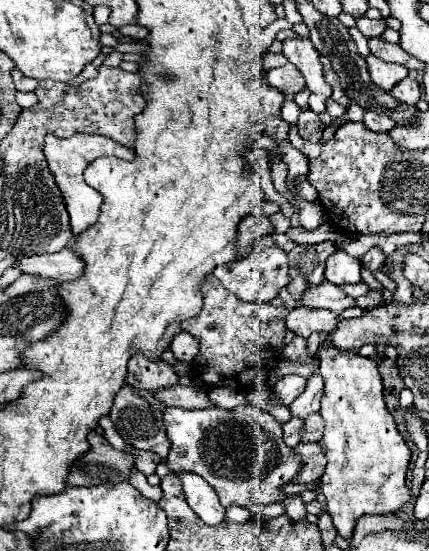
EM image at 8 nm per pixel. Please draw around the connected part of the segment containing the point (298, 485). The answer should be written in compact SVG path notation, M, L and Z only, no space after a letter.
M298 443L294 451L302 457L302 469L296 483L288 483L288 487L284 487L284 493L288 495L300 495L306 489L314 489L326 467L326 453L320 443Z

